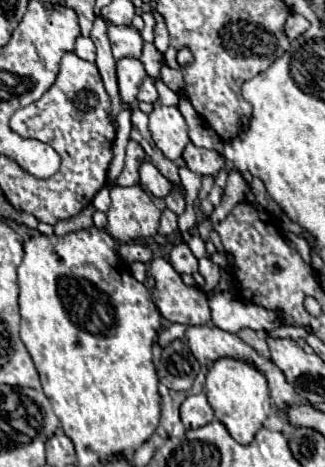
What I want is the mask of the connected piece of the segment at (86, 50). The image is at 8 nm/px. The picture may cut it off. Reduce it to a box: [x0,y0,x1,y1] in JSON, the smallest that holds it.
[75,36,95,62]

